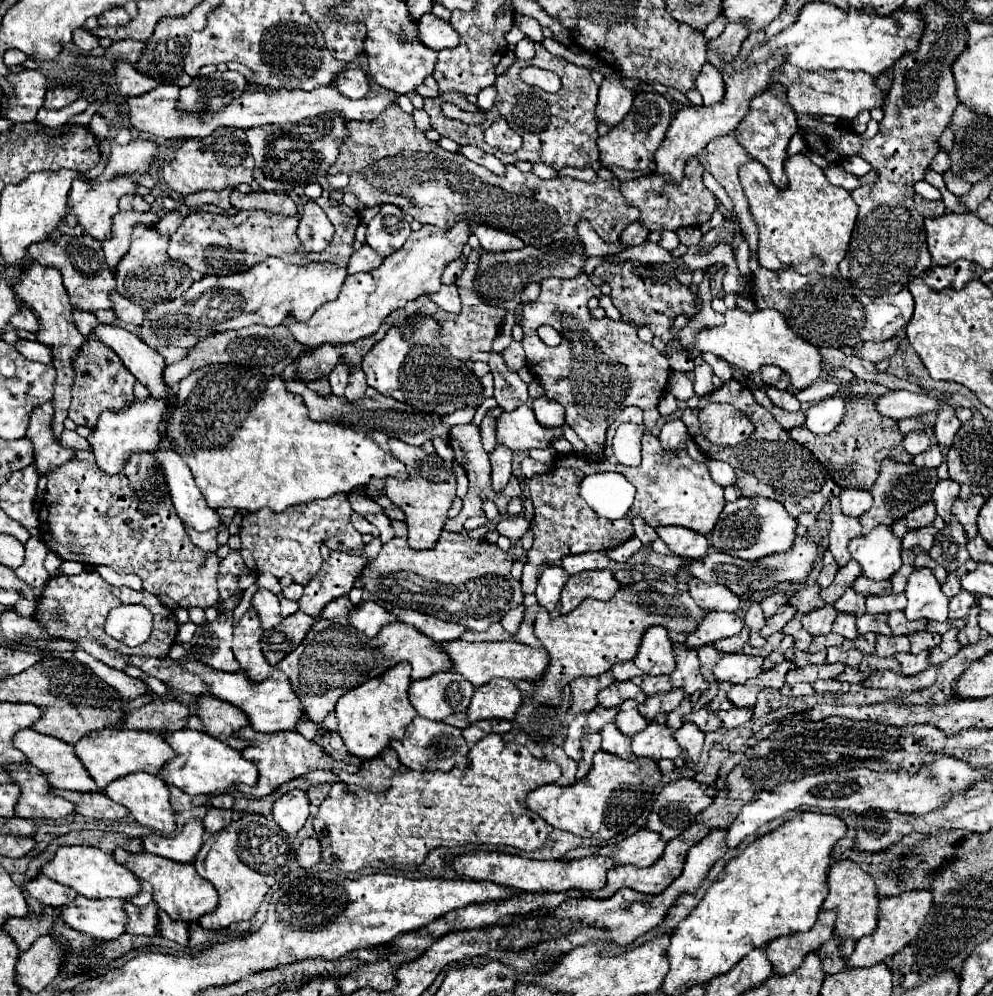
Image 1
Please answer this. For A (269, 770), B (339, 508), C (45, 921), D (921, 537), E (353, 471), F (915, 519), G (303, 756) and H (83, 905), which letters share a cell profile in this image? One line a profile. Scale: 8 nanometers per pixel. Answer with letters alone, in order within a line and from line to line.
A G
B
C
D
E
F
H

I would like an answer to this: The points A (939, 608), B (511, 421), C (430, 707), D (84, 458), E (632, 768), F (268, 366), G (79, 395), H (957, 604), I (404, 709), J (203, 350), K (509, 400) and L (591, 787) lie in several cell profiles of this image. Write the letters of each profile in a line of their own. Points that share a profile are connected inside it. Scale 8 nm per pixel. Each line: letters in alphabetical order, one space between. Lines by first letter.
A
B
C
D
E L
F J
G
H
I
K

